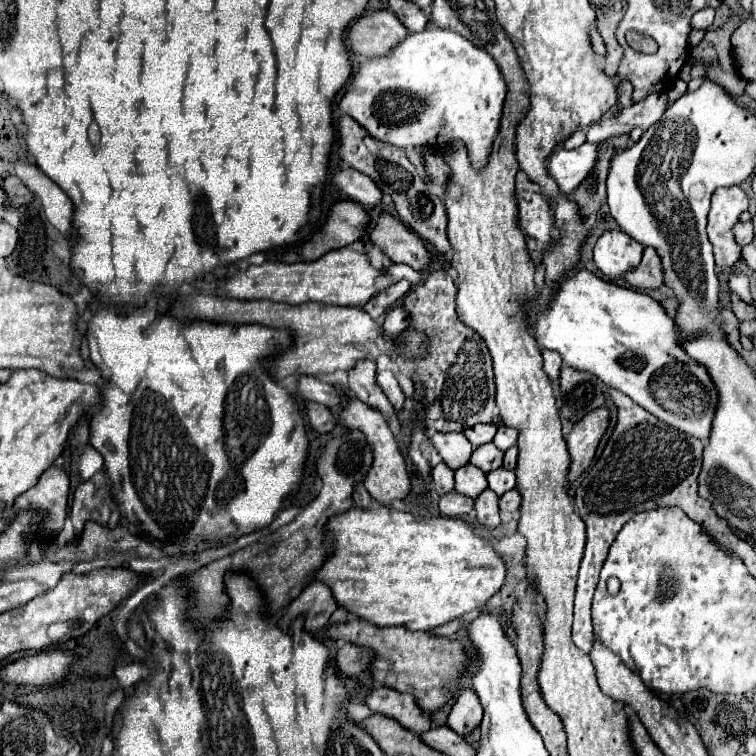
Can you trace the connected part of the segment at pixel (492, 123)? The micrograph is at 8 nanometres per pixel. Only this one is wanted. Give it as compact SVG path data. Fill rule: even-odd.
M434 28L408 34L388 54L358 64L358 70L350 78L348 92L338 102L338 108L342 114L352 116L358 124L362 124L362 128L366 128L370 136L398 148L414 148L418 144L428 144L434 150L442 152L452 138L458 138L466 144L474 168L482 168L486 164L494 136L498 134L504 96L506 82L502 80L496 62L486 56L484 50L476 48L456 32Z

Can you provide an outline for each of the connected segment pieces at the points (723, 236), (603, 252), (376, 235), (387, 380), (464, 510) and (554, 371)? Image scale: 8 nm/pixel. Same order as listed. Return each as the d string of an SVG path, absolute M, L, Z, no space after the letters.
M718 188L712 196L712 208L708 214L708 238L714 246L714 258L718 270L724 266L734 266L740 258L740 246L734 240L734 226L740 214L748 210L748 198L742 188Z
M606 230L594 246L594 264L602 274L616 278L626 270L636 268L642 260L642 252L644 246L622 230Z
M380 212L376 226L370 232L370 240L392 262L408 264L414 270L424 270L430 262L424 242L414 232L410 232L402 220L390 216L388 212Z
M390 370L378 372L376 380L378 380L380 388L384 390L386 398L390 400L390 404L394 406L394 410L396 410L396 412L398 412L398 410L402 410L402 404L404 404L404 392L402 392L402 388L398 386L398 382L396 382L394 374L392 374Z
M448 492L446 496L440 498L440 512L442 516L448 516L448 518L466 516L468 512L472 512L472 508L474 508L474 500L458 492Z
M542 350L542 358L544 358L544 372L548 374L550 380L556 382L562 366L562 358L558 356L558 352L552 352L552 350Z

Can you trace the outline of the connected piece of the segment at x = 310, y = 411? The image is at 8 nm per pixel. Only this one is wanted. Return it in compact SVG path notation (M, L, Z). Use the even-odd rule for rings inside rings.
M314 402L306 404L306 418L308 418L308 424L312 426L312 430L318 434L330 432L336 424L336 418L332 416L332 412L326 406L314 404Z

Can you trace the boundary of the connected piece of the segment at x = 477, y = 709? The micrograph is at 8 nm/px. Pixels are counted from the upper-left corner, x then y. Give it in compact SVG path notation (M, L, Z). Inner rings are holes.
M464 688L448 714L448 726L460 736L474 730L482 720L482 704L472 688Z

